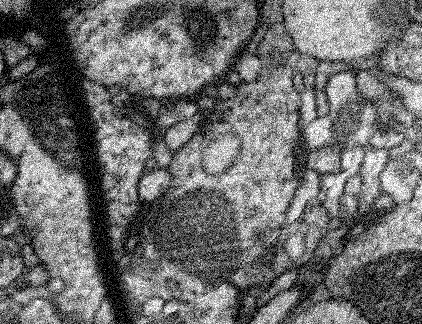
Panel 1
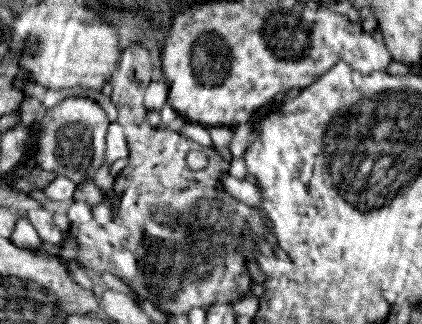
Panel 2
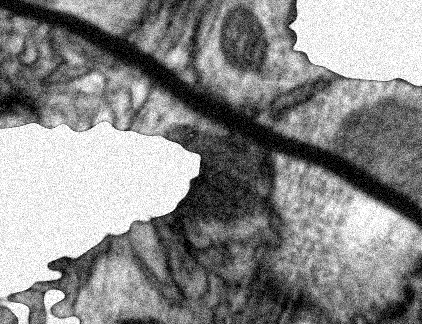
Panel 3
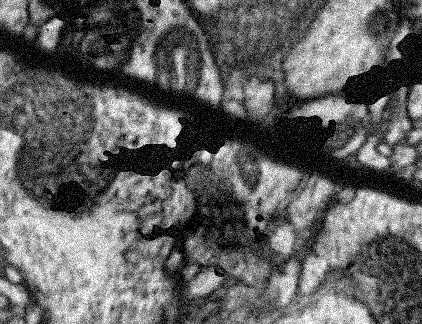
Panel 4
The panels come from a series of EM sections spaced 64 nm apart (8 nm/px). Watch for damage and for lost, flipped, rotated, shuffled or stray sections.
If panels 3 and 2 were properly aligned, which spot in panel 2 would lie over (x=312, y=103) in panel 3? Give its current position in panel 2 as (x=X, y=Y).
(x=288, y=113)

